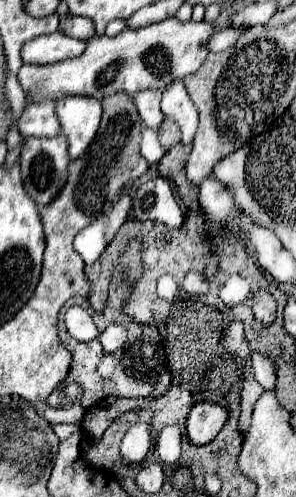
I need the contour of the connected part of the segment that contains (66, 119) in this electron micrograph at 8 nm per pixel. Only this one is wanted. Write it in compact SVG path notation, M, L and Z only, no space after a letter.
M68 95L56 107L62 133L70 145L70 159L78 159L90 147L102 119L102 105L98 99L84 99L84 95Z

